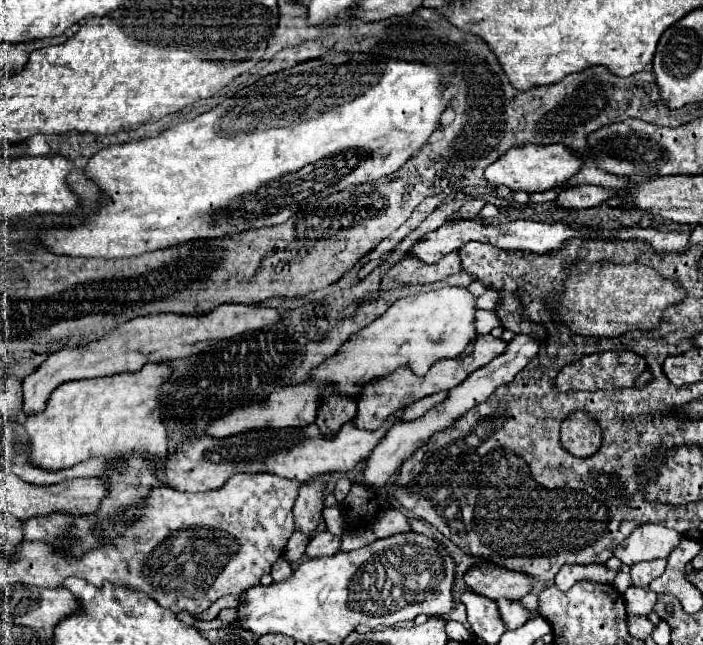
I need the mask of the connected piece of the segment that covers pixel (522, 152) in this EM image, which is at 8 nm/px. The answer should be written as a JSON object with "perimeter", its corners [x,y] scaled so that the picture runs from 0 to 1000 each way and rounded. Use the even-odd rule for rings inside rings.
{"perimeter":[[[747,225],[747,228],[730,228],[716,243],[710,243],[704,253],[698,253],[690,262],[690,278],[701,287],[718,287],[727,296],[744,293],[750,299],[758,296],[781,296],[792,287],[801,287],[807,278],[812,278],[824,262],[829,259],[829,247],[815,237],[807,225]]]}

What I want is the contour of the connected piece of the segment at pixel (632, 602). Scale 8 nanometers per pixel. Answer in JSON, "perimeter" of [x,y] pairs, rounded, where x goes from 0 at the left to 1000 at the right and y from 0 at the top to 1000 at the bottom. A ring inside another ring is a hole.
{"perimeter":[[[898,907],[889,916],[889,938],[892,938],[892,950],[903,950],[903,953],[923,953],[932,941],[935,922],[926,913],[915,913],[915,910],[903,910]]]}

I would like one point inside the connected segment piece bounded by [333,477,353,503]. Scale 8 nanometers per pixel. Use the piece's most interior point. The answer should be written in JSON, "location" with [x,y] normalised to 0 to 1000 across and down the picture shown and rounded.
{"location":[488,752]}

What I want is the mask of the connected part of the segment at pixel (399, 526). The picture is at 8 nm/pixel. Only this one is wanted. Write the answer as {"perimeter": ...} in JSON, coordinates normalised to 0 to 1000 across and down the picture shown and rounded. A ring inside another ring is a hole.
{"perimeter":[[[550,789],[528,814],[528,823],[533,826],[533,833],[553,833],[553,829],[562,829],[562,826],[585,823],[585,814],[582,814],[582,805],[579,805],[579,798],[573,792]]]}

